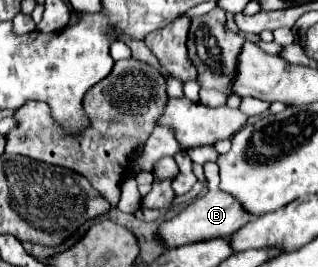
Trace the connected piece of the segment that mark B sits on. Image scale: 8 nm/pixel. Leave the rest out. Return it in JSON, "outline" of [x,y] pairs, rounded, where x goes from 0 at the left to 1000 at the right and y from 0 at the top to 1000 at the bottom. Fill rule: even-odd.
{"outline":[[[667,603],[642,610],[642,648],[648,648],[648,670],[660,693],[654,723],[642,738],[616,745],[610,760],[597,760],[553,813],[503,835],[503,850],[491,865],[491,895],[509,925],[547,933],[547,925],[572,925],[591,910],[698,895],[698,888],[730,880],[730,865],[755,858],[767,835],[780,835],[786,805],[767,805],[767,790],[755,790],[755,768],[723,730],[704,730],[704,715],[686,715],[686,625],[679,625],[679,610],[667,610]]]}

